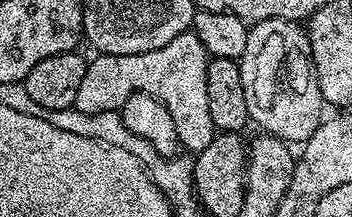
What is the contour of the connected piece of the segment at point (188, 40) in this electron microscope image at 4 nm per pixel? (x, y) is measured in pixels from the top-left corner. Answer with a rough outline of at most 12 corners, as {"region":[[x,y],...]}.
{"region":[[195,31],[158,51],[88,61],[74,106],[119,111],[145,93],[197,155],[218,131]]}

